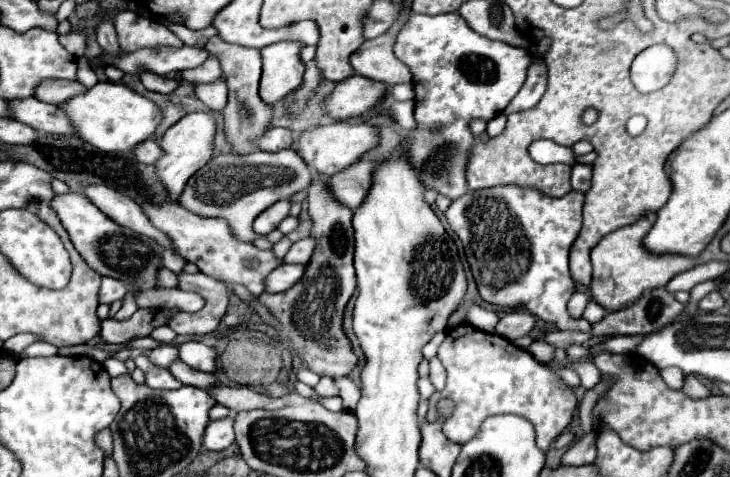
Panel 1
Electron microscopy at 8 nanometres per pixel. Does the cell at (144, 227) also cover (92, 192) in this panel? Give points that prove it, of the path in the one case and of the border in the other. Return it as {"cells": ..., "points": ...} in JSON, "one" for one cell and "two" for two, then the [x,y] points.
{"cells":"one","points":[[118,211]]}

